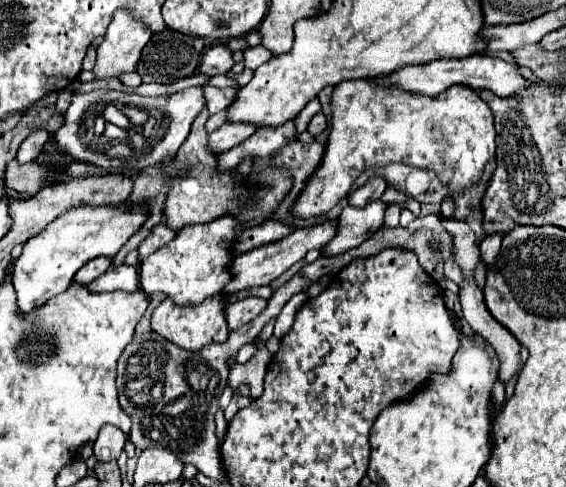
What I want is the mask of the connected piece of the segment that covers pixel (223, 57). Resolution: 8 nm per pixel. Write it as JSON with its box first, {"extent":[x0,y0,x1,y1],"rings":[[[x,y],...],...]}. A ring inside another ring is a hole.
{"extent":[198,44,234,76],"rings":[[[218,44],[218,46],[206,48],[202,56],[202,64],[198,66],[198,72],[206,76],[216,76],[216,74],[226,74],[232,66],[234,66],[234,60],[230,56],[230,50]]]}

